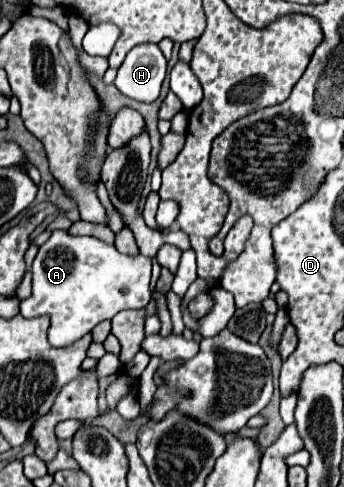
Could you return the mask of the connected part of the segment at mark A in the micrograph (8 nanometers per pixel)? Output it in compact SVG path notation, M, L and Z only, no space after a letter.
M55 230L39 248L33 262L33 294L21 302L21 316L49 316L48 341L55 348L89 334L99 322L111 320L119 310L145 308L151 297L152 261L147 256L129 256L93 236L71 236Z

